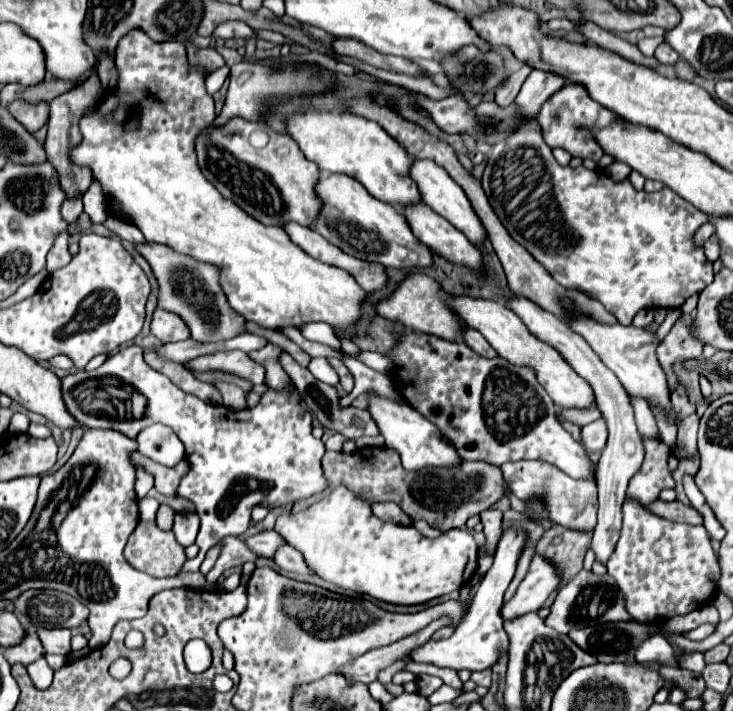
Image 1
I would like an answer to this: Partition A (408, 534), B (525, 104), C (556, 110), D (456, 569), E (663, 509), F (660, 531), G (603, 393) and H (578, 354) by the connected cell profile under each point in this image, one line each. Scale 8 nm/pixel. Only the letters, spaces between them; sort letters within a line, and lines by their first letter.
A D
B
C
E
F
G H

